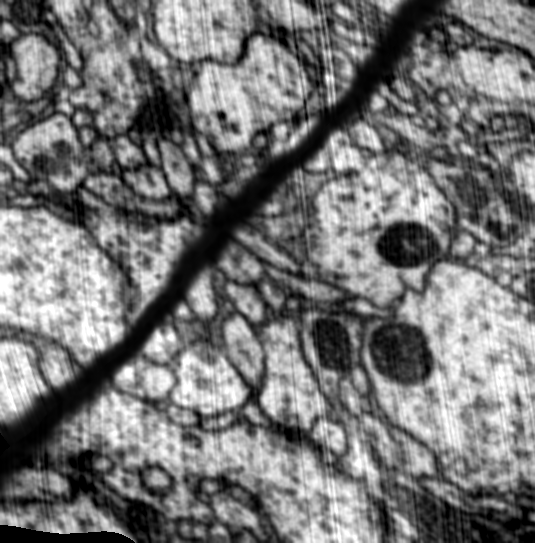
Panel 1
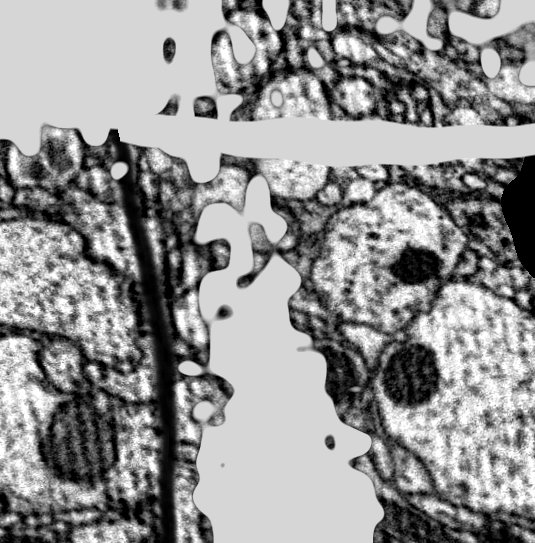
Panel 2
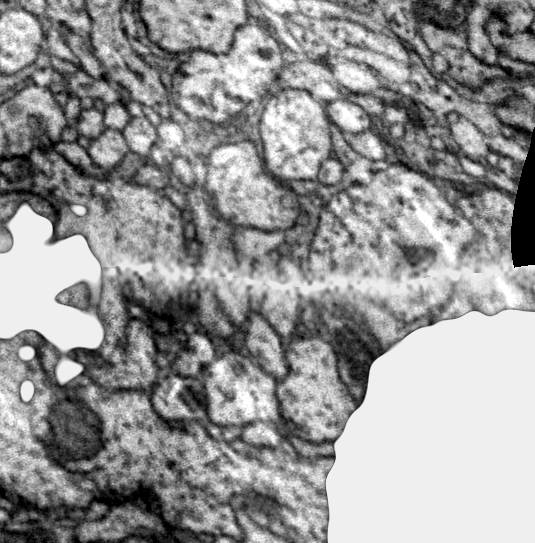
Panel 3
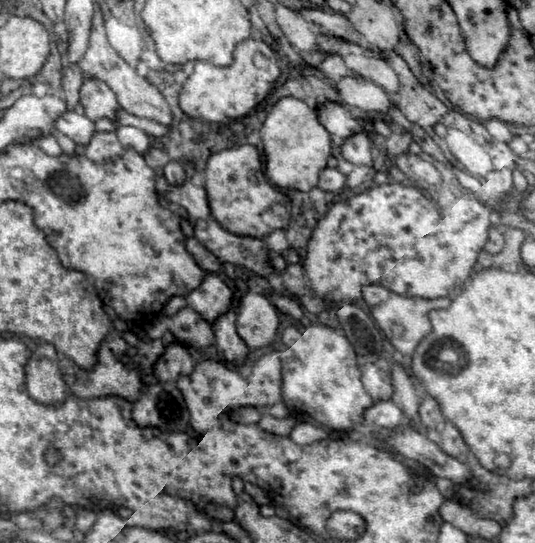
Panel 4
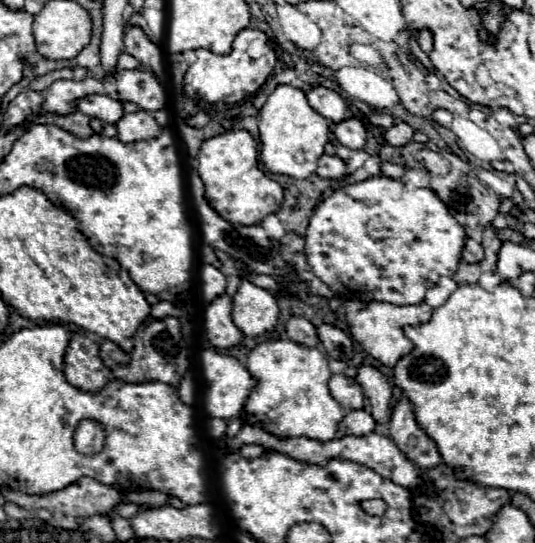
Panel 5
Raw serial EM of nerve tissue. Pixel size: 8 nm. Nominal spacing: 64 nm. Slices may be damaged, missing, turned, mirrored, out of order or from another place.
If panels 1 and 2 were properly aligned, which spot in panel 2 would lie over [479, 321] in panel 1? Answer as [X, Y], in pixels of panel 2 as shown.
[484, 338]

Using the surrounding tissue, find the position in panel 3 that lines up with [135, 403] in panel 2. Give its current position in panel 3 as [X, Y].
[121, 392]

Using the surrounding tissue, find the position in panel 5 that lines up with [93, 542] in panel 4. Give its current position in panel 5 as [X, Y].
[130, 527]

